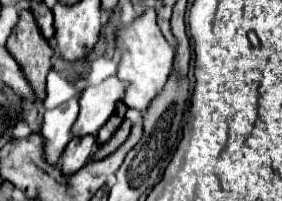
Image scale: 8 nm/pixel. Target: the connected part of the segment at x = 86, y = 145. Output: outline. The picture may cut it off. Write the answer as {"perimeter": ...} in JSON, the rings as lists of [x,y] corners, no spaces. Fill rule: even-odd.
{"perimeter":[[[91,135],[69,141],[69,145],[65,147],[63,157],[61,157],[61,173],[63,173],[65,177],[67,177],[67,175],[73,175],[75,171],[79,171],[79,169],[89,161],[93,143],[95,143],[95,139],[93,139]]]}

